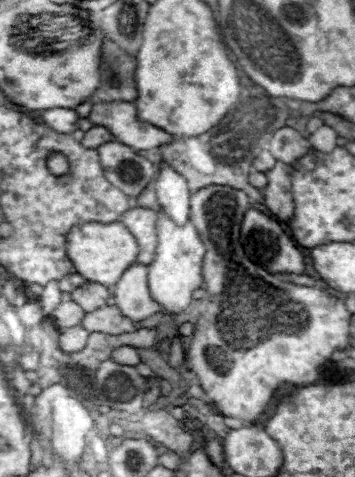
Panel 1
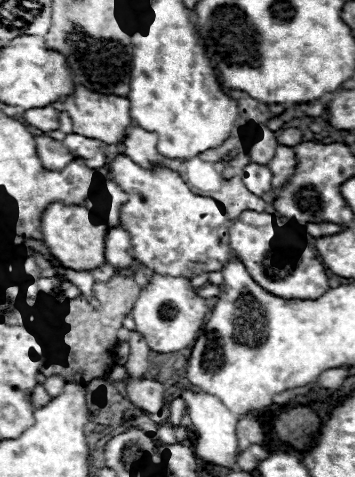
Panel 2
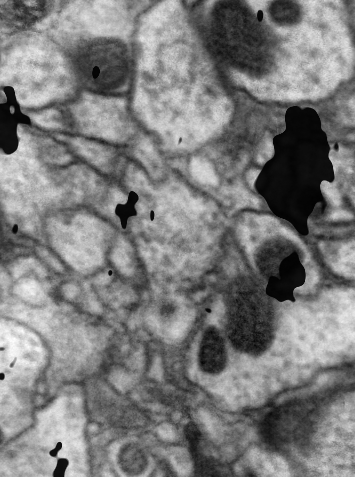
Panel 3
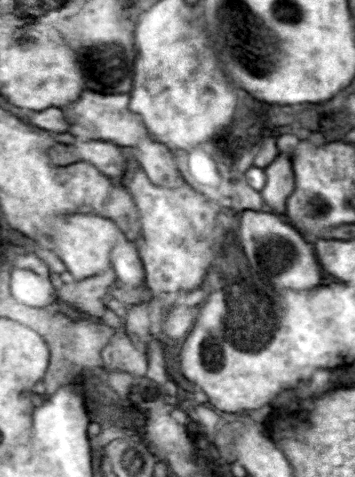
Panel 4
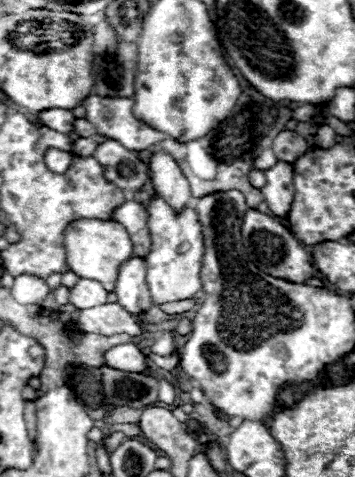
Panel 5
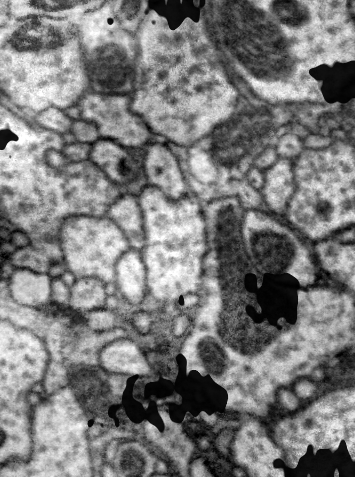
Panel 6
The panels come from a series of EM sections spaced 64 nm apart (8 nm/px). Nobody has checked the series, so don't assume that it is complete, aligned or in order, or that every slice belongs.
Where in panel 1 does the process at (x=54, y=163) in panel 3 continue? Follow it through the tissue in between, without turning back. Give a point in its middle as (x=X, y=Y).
(x=97, y=136)

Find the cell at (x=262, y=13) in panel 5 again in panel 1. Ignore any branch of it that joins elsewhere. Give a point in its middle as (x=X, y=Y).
(x=297, y=38)

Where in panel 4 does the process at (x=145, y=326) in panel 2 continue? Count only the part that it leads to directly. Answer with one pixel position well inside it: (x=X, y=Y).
(x=178, y=322)

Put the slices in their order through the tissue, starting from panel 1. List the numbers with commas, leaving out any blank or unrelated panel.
1, 5, 6, 4, 3, 2

